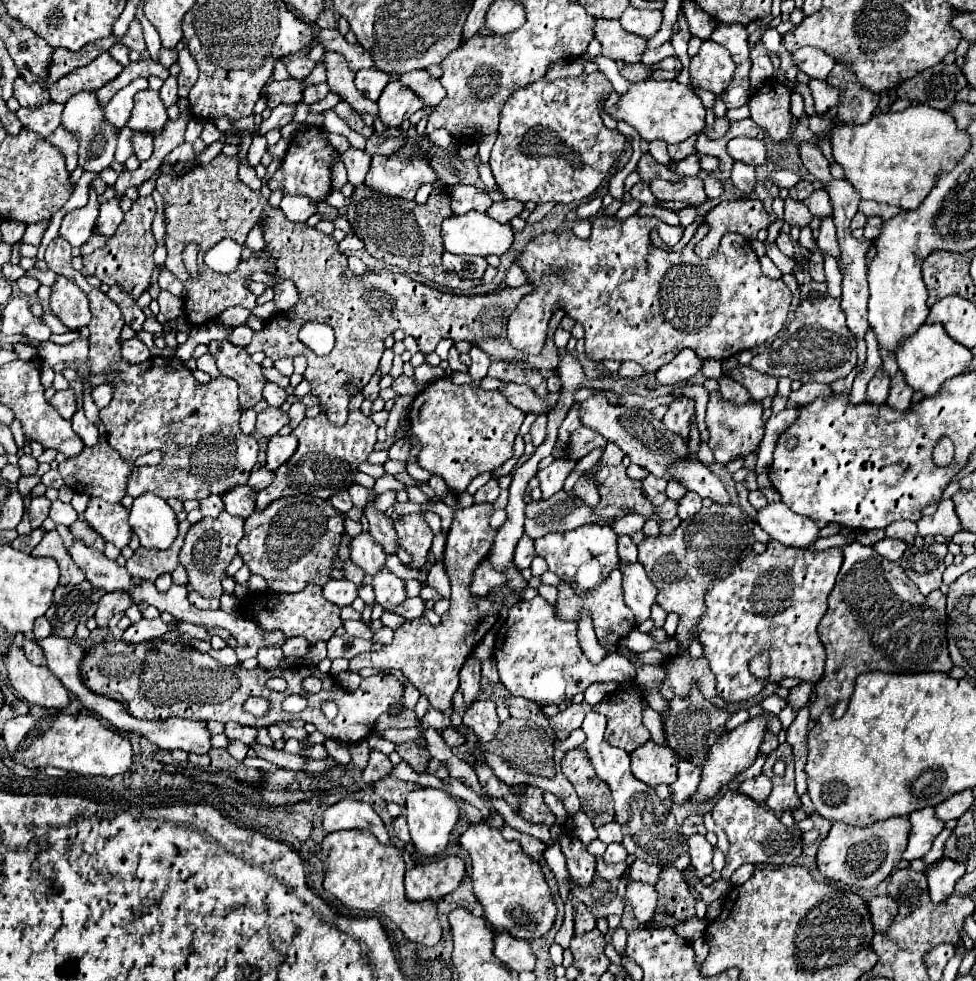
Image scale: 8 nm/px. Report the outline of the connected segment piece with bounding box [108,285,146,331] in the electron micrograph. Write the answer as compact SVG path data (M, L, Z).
M112 285L112 287L108 289L108 297L110 297L112 301L116 301L116 305L120 307L120 311L122 311L122 315L124 315L124 319L126 319L126 325L132 327L134 331L140 331L146 317L144 317L144 313L142 313L142 309L136 305L136 301L134 301L120 285Z

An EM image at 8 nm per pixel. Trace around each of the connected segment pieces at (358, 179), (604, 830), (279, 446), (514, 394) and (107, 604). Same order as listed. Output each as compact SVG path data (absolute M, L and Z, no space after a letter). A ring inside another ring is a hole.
M348 149L346 153L340 155L342 157L342 163L346 165L346 171L348 171L348 181L354 185L354 187L360 187L364 185L364 177L370 169L370 155L364 153L364 151L358 151L358 149Z
M616 821L598 827L598 839L604 841L606 845L608 843L620 843L620 837L622 837L622 833L620 833L620 825L616 825Z
M274 435L272 439L268 439L268 447L266 447L266 469L268 471L276 471L296 451L296 445L298 445L298 441L296 441L294 435L288 435L288 437Z
M506 383L506 385L500 389L500 393L504 393L504 397L506 397L512 405L516 405L518 409L522 409L522 411L526 411L526 413L530 413L530 411L534 411L534 413L544 413L544 411L542 411L542 409L544 409L544 399L538 399L538 397L534 395L534 389L530 389L528 385Z
M106 593L100 601L98 601L98 609L94 613L94 619L96 619L96 625L98 627L106 627L108 621L112 619L114 613L118 611L124 611L126 607L132 605L132 599L128 599L128 593Z

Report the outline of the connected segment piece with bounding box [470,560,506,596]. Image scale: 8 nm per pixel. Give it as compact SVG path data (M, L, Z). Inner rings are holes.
M488 560L480 563L475 570L470 590L478 596L484 596L495 586L504 584L506 577L503 573L495 571Z

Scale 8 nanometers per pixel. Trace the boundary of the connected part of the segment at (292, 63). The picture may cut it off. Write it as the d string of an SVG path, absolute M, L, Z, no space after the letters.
M292 55L286 63L286 69L292 77L308 77L312 67L314 67L314 63L308 61L304 55Z

